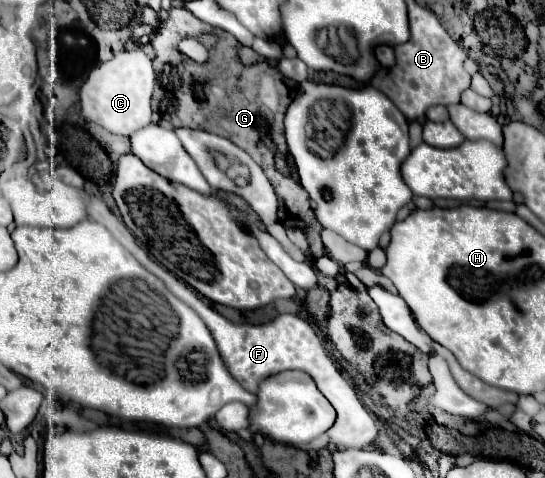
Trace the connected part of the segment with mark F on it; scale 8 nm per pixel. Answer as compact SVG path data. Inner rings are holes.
M90 196L90 206L88 206L88 214L90 218L98 220L100 224L104 224L114 238L130 252L136 256L136 260L146 266L146 270L150 270L154 276L158 276L166 288L182 302L188 302L188 306L206 322L206 326L210 328L210 334L218 346L220 358L226 364L228 372L234 376L234 380L238 380L238 384L248 390L248 392L256 392L258 390L258 382L266 376L284 372L284 370L302 370L306 374L312 376L312 380L316 382L318 390L332 402L338 418L334 422L334 426L328 430L328 440L330 444L334 444L336 448L354 448L354 450L366 450L366 448L376 448L378 444L378 426L372 420L372 416L368 414L368 410L362 406L362 402L358 400L354 388L342 378L342 374L336 370L336 366L332 364L332 360L328 358L328 354L324 352L318 334L314 332L314 328L300 316L296 314L280 314L276 316L272 322L266 324L234 324L230 320L226 320L224 316L220 316L216 310L212 310L210 306L206 306L202 300L196 298L196 294L190 290L190 286L182 280L178 280L176 276L172 276L162 264L154 262L148 254L148 250L144 246L140 246L132 232L124 226L122 220L118 220L100 198Z

